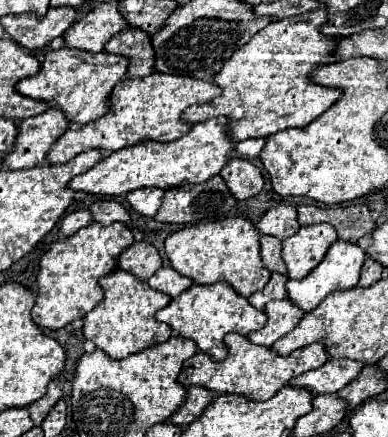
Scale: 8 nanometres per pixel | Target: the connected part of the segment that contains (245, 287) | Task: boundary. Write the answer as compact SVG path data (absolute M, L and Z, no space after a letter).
M224 218L216 222L198 222L166 238L166 254L174 270L192 278L196 284L214 284L226 280L242 296L252 296L268 284L270 272L260 260L260 234L248 218Z

